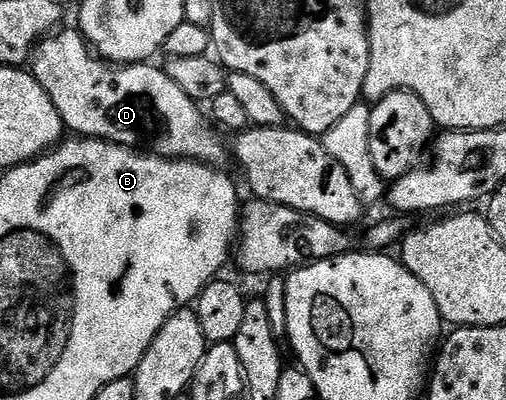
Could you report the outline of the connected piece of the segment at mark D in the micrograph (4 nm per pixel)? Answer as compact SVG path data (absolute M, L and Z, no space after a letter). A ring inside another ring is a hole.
M76 27L61 31L54 31L38 43L31 57L31 71L39 86L47 90L47 98L55 102L55 110L59 110L59 118L63 118L70 133L91 140L109 140L113 144L140 149L146 154L162 156L165 160L195 160L210 166L221 166L225 156L227 160L227 144L217 137L218 129L210 123L206 113L204 116L197 109L200 108L198 101L187 98L187 94L171 82L164 67L156 68L153 62L114 66L95 54L89 41Z

